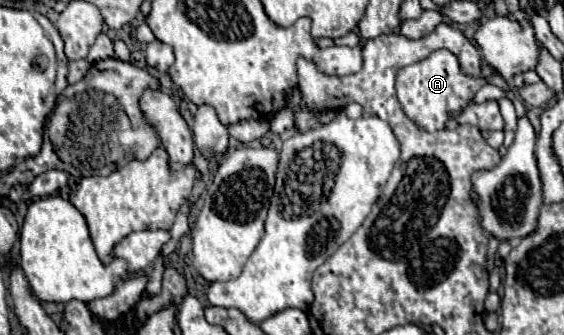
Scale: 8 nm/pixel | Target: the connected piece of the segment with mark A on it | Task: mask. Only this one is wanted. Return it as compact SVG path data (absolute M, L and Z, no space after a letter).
M437 49L429 55L429 59L421 59L417 63L411 63L409 67L403 67L397 73L395 91L403 113L419 129L437 131L437 129L443 129L443 125L447 123L447 117L461 113L485 83L487 79L473 79L473 75L465 75L461 71L461 65L457 63L457 55L445 49Z

